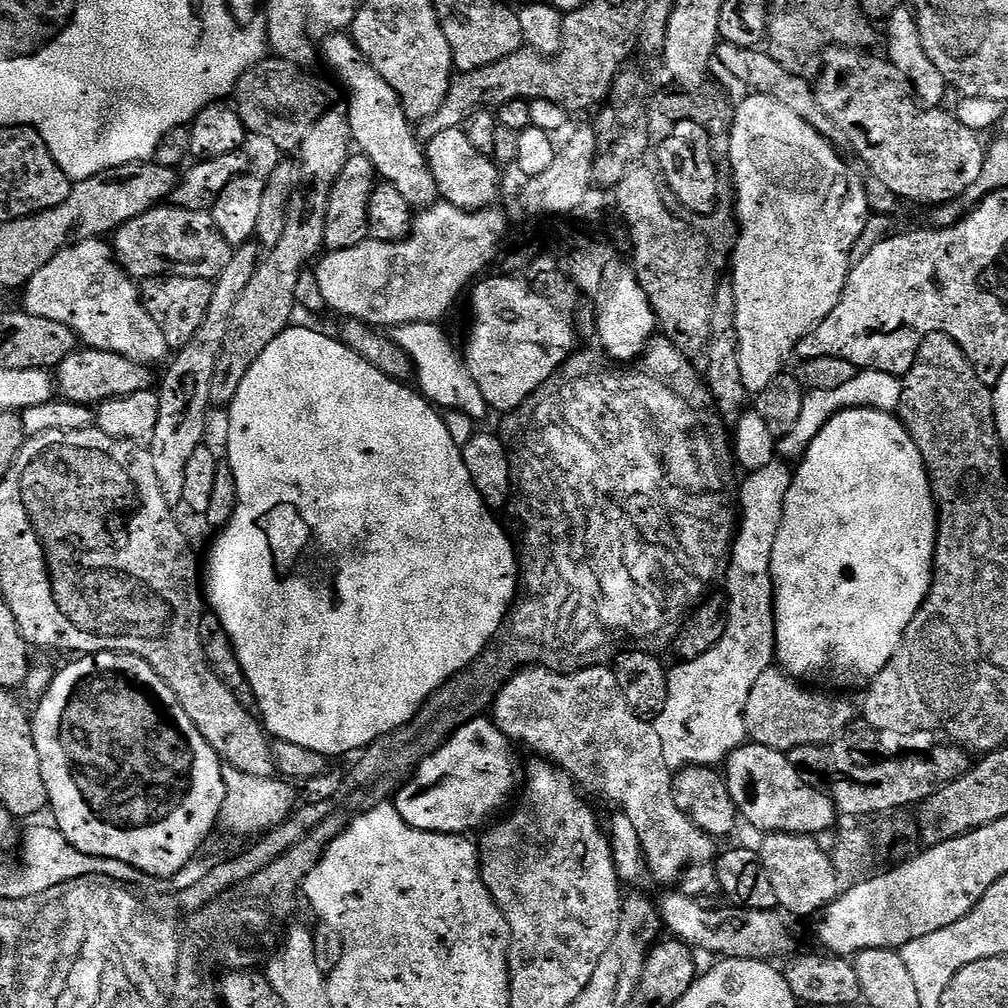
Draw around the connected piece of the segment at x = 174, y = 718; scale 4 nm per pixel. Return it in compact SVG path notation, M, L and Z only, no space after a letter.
M93 652L81 655L73 664L68 664L60 673L58 671L51 677L49 688L31 713L32 737L34 746L38 746L38 762L42 766L42 782L46 786L50 813L54 819L55 827L60 833L82 854L97 856L98 858L114 858L118 862L126 862L134 866L141 874L147 876L164 876L170 878L182 870L190 861L197 857L200 847L208 840L212 827L217 827L220 819L220 811L223 806L223 799L226 798L227 787L223 782L223 770L225 765L220 756L210 746L182 710L174 690L162 677L142 658L131 656L125 652Z

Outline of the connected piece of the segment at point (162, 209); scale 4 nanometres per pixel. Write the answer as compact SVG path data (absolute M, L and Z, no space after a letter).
M157 206L116 229L114 251L117 264L137 282L155 280L158 276L167 275L215 281L216 276L222 274L222 270L226 270L234 248L226 242L226 238L222 238L222 234L216 229L216 223L212 221L208 212L195 212L175 206Z

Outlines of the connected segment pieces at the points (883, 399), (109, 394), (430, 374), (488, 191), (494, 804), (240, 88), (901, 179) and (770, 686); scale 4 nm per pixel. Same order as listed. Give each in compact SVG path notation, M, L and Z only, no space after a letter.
M878 370L857 371L848 376L848 381L843 386L838 386L834 390L809 391L802 402L802 410L798 414L798 418L779 437L779 459L785 462L799 461L810 446L810 442L814 442L816 435L824 429L826 422L834 419L839 412L845 412L851 408L876 408L879 412L895 413L900 406L901 394L901 377Z
M85 347L83 350L71 352L58 365L54 372L54 380L58 385L59 395L63 399L75 404L96 406L116 396L129 396L149 391L153 387L152 372L153 369L149 365L139 364L137 360L131 360L122 354Z
M401 324L395 329L396 345L412 359L414 380L425 400L437 409L449 408L452 412L461 412L472 420L480 420L490 412L482 390L478 390L478 382L470 374L468 365L464 363L461 353L456 352L454 345L448 341L446 333L435 324Z
M463 127L442 130L442 134L431 136L426 144L426 155L430 170L436 179L439 199L443 203L474 212L489 207L495 201L492 199L500 192L501 169L494 163L492 156L483 156L470 143L467 131Z
M482 715L476 720L466 722L466 726L462 726L460 729L458 729L457 732L453 734L453 736L449 738L444 745L442 745L442 747L440 747L438 750L434 750L434 754L430 754L428 757L426 757L426 759L424 759L423 762L416 767L416 771L413 772L412 777L410 777L410 779L400 787L399 792L397 792L394 797L394 803L396 805L396 809L398 810L398 814L408 823L409 828L417 828L423 832L441 832L447 836L459 836L461 834L472 834L468 832L474 831L475 828L477 828L477 830L483 829L485 825L487 825L489 821L491 821L493 817L497 815L495 812L498 811L499 808L511 798L512 791L514 791L513 796L517 791L518 780L516 784L516 770L514 768L511 747L513 748L513 745L510 743L508 737L505 736L500 727L498 727L495 719L489 718L487 715Z
M265 58L242 74L235 84L232 95L232 105L239 117L242 118L245 131L249 135L256 134L268 140L274 147L284 152L297 151L314 122L326 111L321 90L310 77L300 74L300 72L299 65L292 64L288 60Z
M837 46L823 49L822 61L823 60L824 65L820 68L820 77L814 80L814 91L818 98L818 106L824 111L825 121L827 121L829 125L833 124L833 126L848 139L849 146L864 159L865 166L872 171L872 176L880 183L879 187L881 189L891 192L893 196L899 198L901 201L913 200L916 204L935 206L937 204L947 204L958 199L970 186L974 186L974 182L978 182L978 178L982 174L982 166L984 165L986 155L985 141L980 141L983 139L981 139L974 130L962 126L951 111L943 112L943 107L940 106L922 107L921 101L914 95L911 86L908 85L907 78L902 74L902 70L898 70L883 55L871 56L868 50Z
M779 667L768 668L758 674L750 698L746 698L744 721L748 731L748 740L761 744L785 754L798 746L811 744L831 744L833 740L843 737L852 719L857 719L858 712L844 700L835 700L824 692L811 692L803 688L799 679L793 678Z

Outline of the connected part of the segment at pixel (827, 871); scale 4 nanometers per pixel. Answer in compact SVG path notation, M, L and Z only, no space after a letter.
M773 832L763 839L764 845L758 848L760 859L770 878L770 886L774 888L776 903L785 913L815 917L836 901L842 891L841 877L831 855L825 849L824 852L820 849L819 839L795 836L793 832Z

